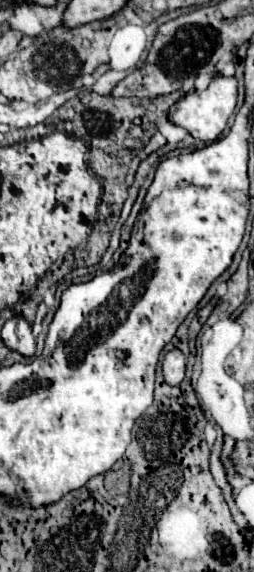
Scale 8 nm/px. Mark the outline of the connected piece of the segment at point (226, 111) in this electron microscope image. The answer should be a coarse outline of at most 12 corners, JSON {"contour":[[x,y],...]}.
{"contour":[[216,76],[182,96],[174,124],[212,142],[238,100],[236,78]]}

